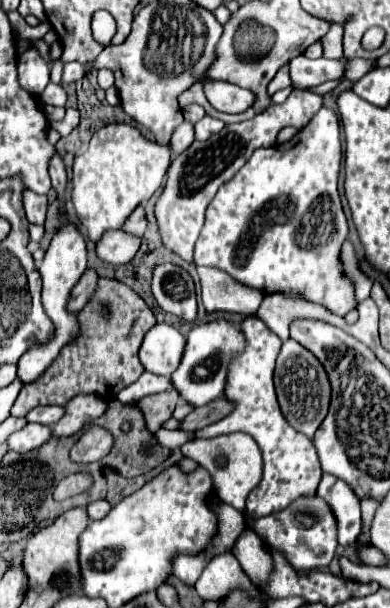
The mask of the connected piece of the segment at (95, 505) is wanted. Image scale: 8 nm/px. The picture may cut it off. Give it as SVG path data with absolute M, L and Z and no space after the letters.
M91 501L85 505L85 511L89 515L89 519L103 519L103 515L107 515L111 511L109 503L107 501Z

